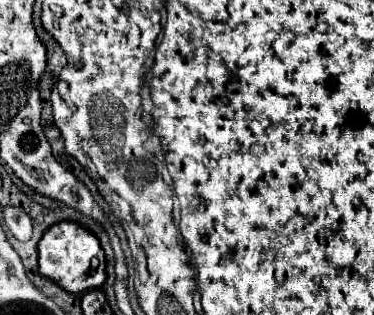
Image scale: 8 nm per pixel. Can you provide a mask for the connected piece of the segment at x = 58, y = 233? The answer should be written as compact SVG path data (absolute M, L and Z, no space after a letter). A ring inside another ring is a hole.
M61 221L61 223L49 227L45 231L43 239L39 241L39 273L43 277L55 281L57 285L61 285L65 291L79 295L87 289L95 289L105 283L105 279L107 279L105 253L99 245L99 239L89 229L85 229L77 221ZM93 257L99 259L97 269L91 269Z

